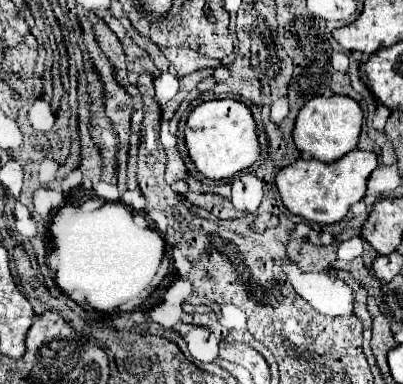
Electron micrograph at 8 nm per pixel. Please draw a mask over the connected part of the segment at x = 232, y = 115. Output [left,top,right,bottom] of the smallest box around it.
[184,98,258,180]

